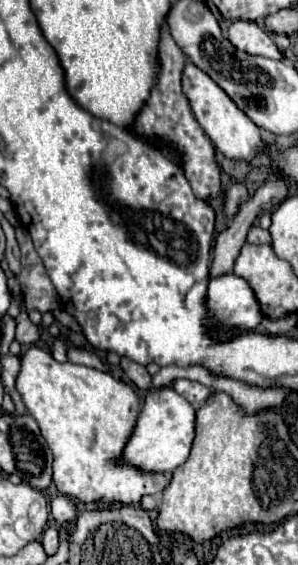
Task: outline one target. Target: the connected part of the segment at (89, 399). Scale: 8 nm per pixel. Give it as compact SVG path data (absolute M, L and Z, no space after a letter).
M30 347L22 355L16 389L20 391L28 413L32 413L38 421L42 437L54 453L54 485L60 493L80 503L136 505L144 495L160 495L168 487L168 473L148 473L136 465L122 463L124 445L128 443L128 437L132 437L132 429L136 427L140 415L140 399L132 385L92 367L76 365L70 361L60 363L48 351L40 347Z

